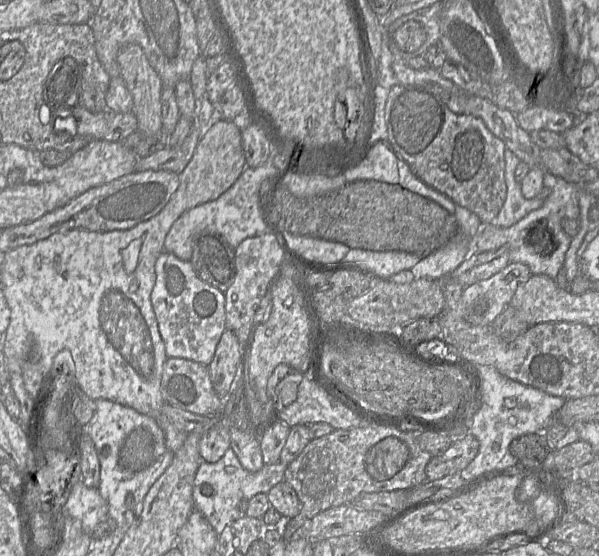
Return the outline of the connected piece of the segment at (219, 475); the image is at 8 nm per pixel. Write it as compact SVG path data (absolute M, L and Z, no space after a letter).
M229 448L219 461L215 463L203 461L199 466L193 486L195 510L201 512L219 535L227 525L247 516L246 512L238 509L238 502L241 499L249 501L258 493L267 494L276 484L285 481L284 475L287 466L279 461L275 464L265 464L257 472L250 472L242 466L234 451Z

